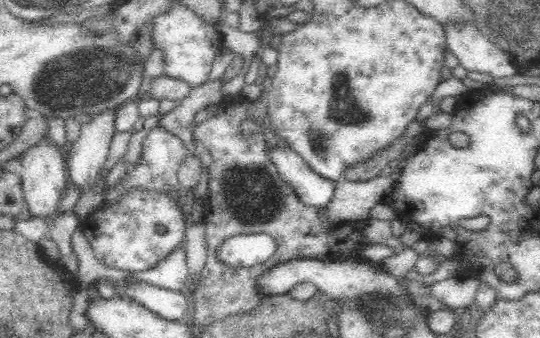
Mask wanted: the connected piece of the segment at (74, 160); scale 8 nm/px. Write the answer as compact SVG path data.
M107 109L93 115L89 123L80 127L79 138L67 147L65 163L69 182L89 191L98 182L101 169L109 155L115 131L117 109Z

